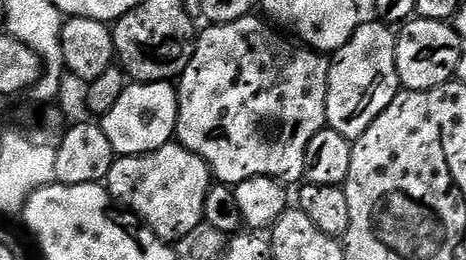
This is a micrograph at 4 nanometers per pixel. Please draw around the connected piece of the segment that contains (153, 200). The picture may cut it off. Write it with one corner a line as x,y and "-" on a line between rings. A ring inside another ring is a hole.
173,142
162,146
157,152
116,159
114,166
110,166
106,187
113,201
121,209
139,216
154,235
169,242
177,242
190,234
199,224
204,223
208,193
212,191
213,183
214,177
208,163
198,158
198,154
186,150
179,142

